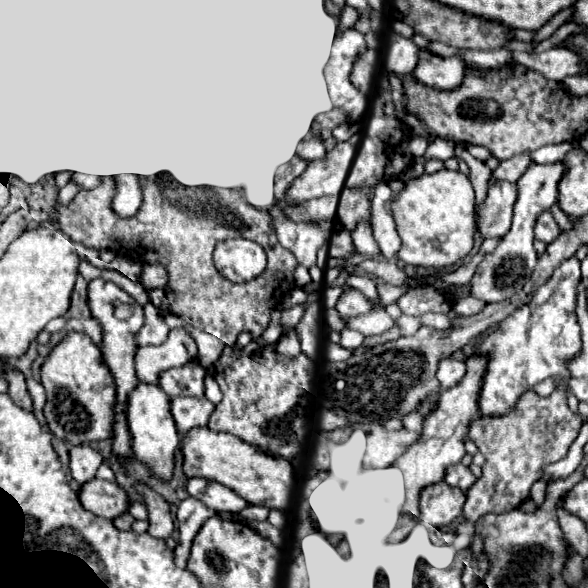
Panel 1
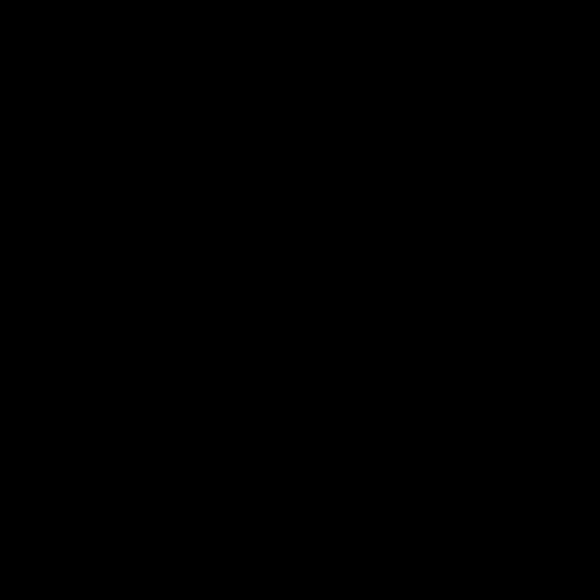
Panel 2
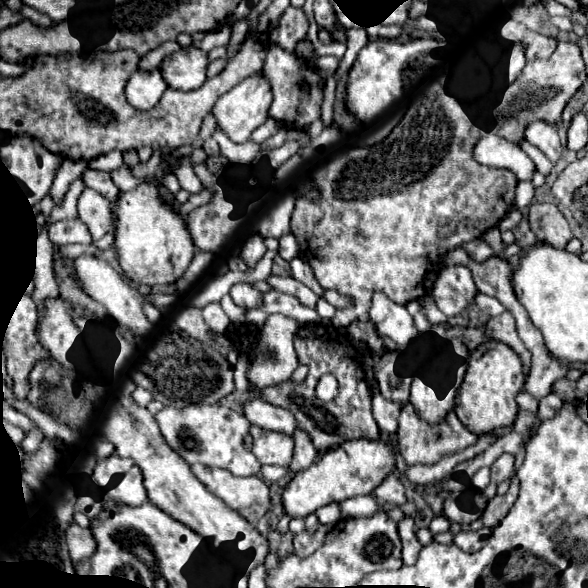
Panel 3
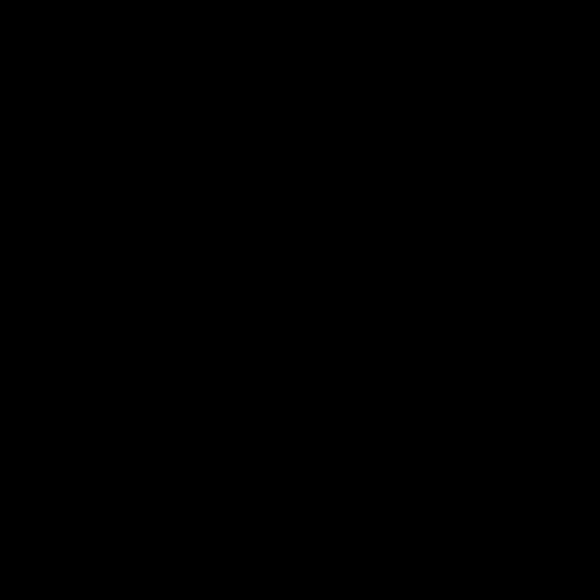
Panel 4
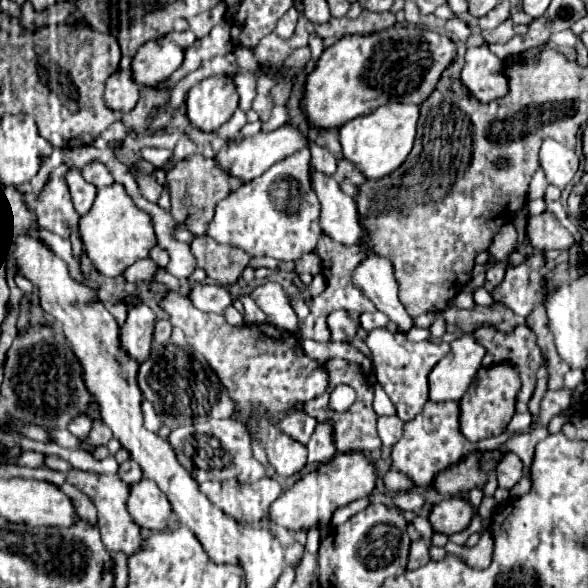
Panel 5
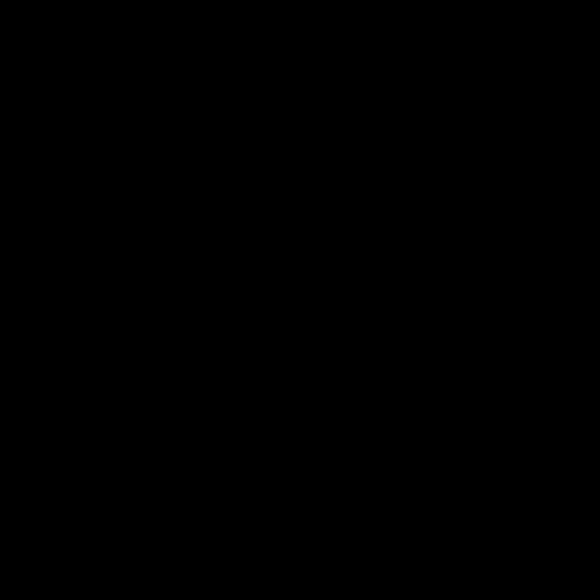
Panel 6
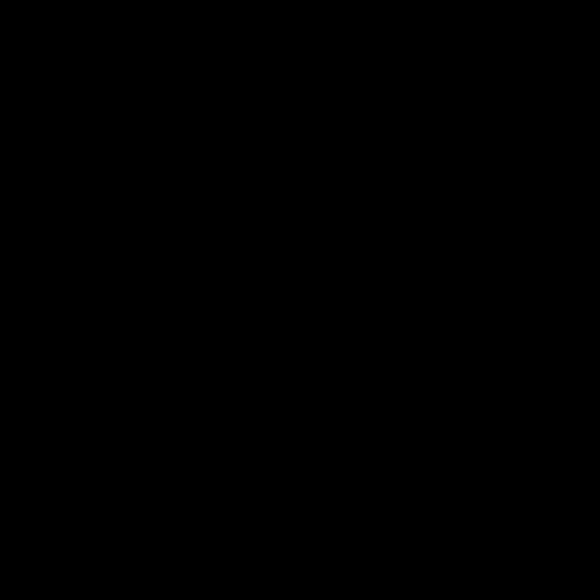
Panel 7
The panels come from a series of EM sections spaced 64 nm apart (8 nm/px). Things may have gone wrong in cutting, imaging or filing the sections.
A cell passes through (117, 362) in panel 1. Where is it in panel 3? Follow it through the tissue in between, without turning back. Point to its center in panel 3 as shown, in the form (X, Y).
(454, 289)

